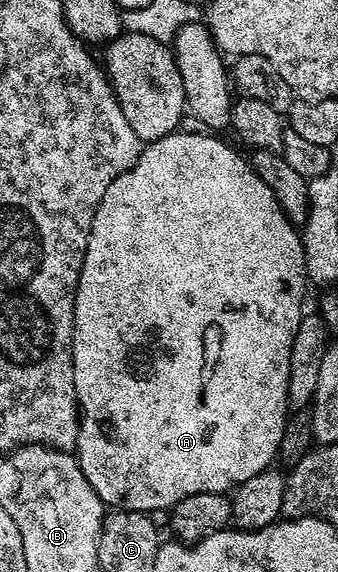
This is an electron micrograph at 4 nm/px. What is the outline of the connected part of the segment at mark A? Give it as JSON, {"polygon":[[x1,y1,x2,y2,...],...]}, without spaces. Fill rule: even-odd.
{"polygon":[[177,131,169,137,157,141,149,141,140,150,140,157,132,166,110,187,106,187,106,195,102,195,102,203,98,203,98,211,94,215,94,223,90,227,90,239,86,243,86,255,82,263,80,278,76,284,76,298,74,299,74,319,72,320,72,366,74,367,74,391,76,404,80,406,80,438,76,440,75,452,90,487,104,501,108,507,131,507,136,513,156,515,159,509,171,510,186,495,199,493,228,493,235,490,236,486,246,483,246,479,254,479,263,469,269,468,277,460,282,431,288,425,290,406,288,402,288,384,290,383,291,347,293,346,295,332,301,317,306,313,304,308,304,288,310,285,310,280,304,269,304,253,301,234,297,226,292,223,275,198,274,193,256,173,250,161,240,153,235,153,224,141,219,141,219,136,208,131,200,133,184,133]]}

